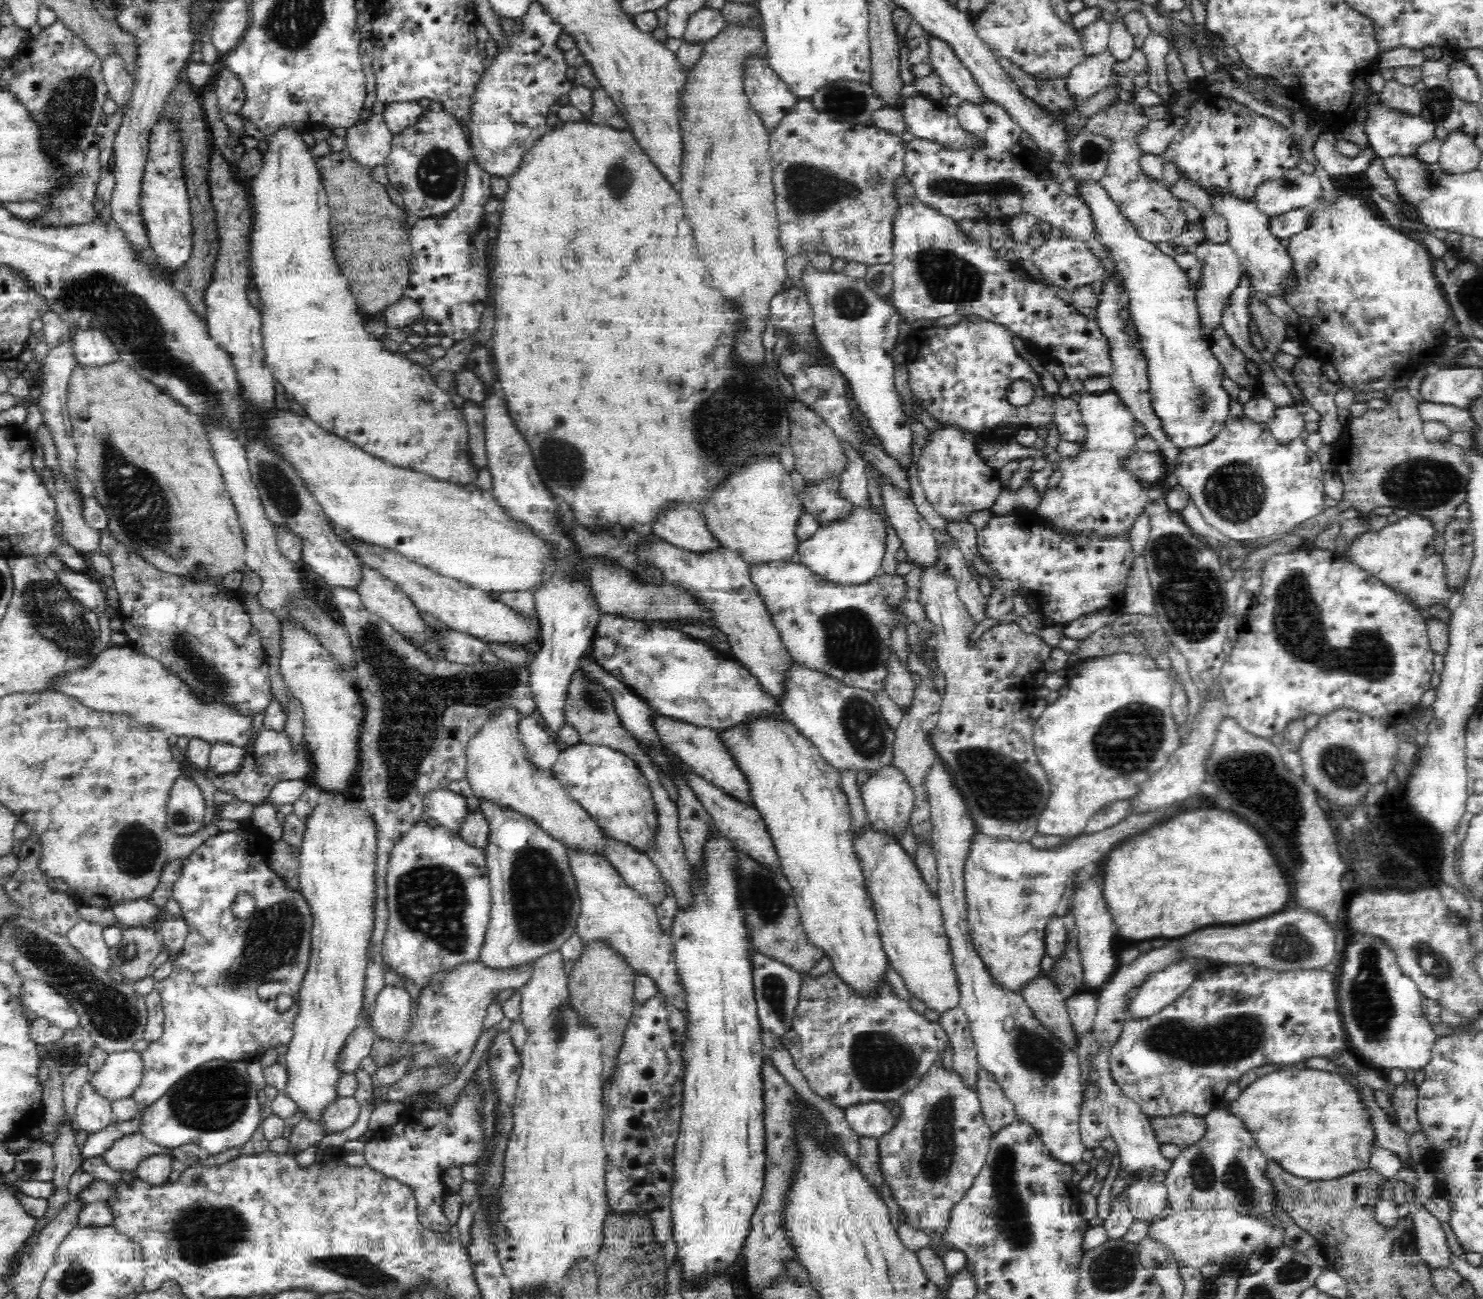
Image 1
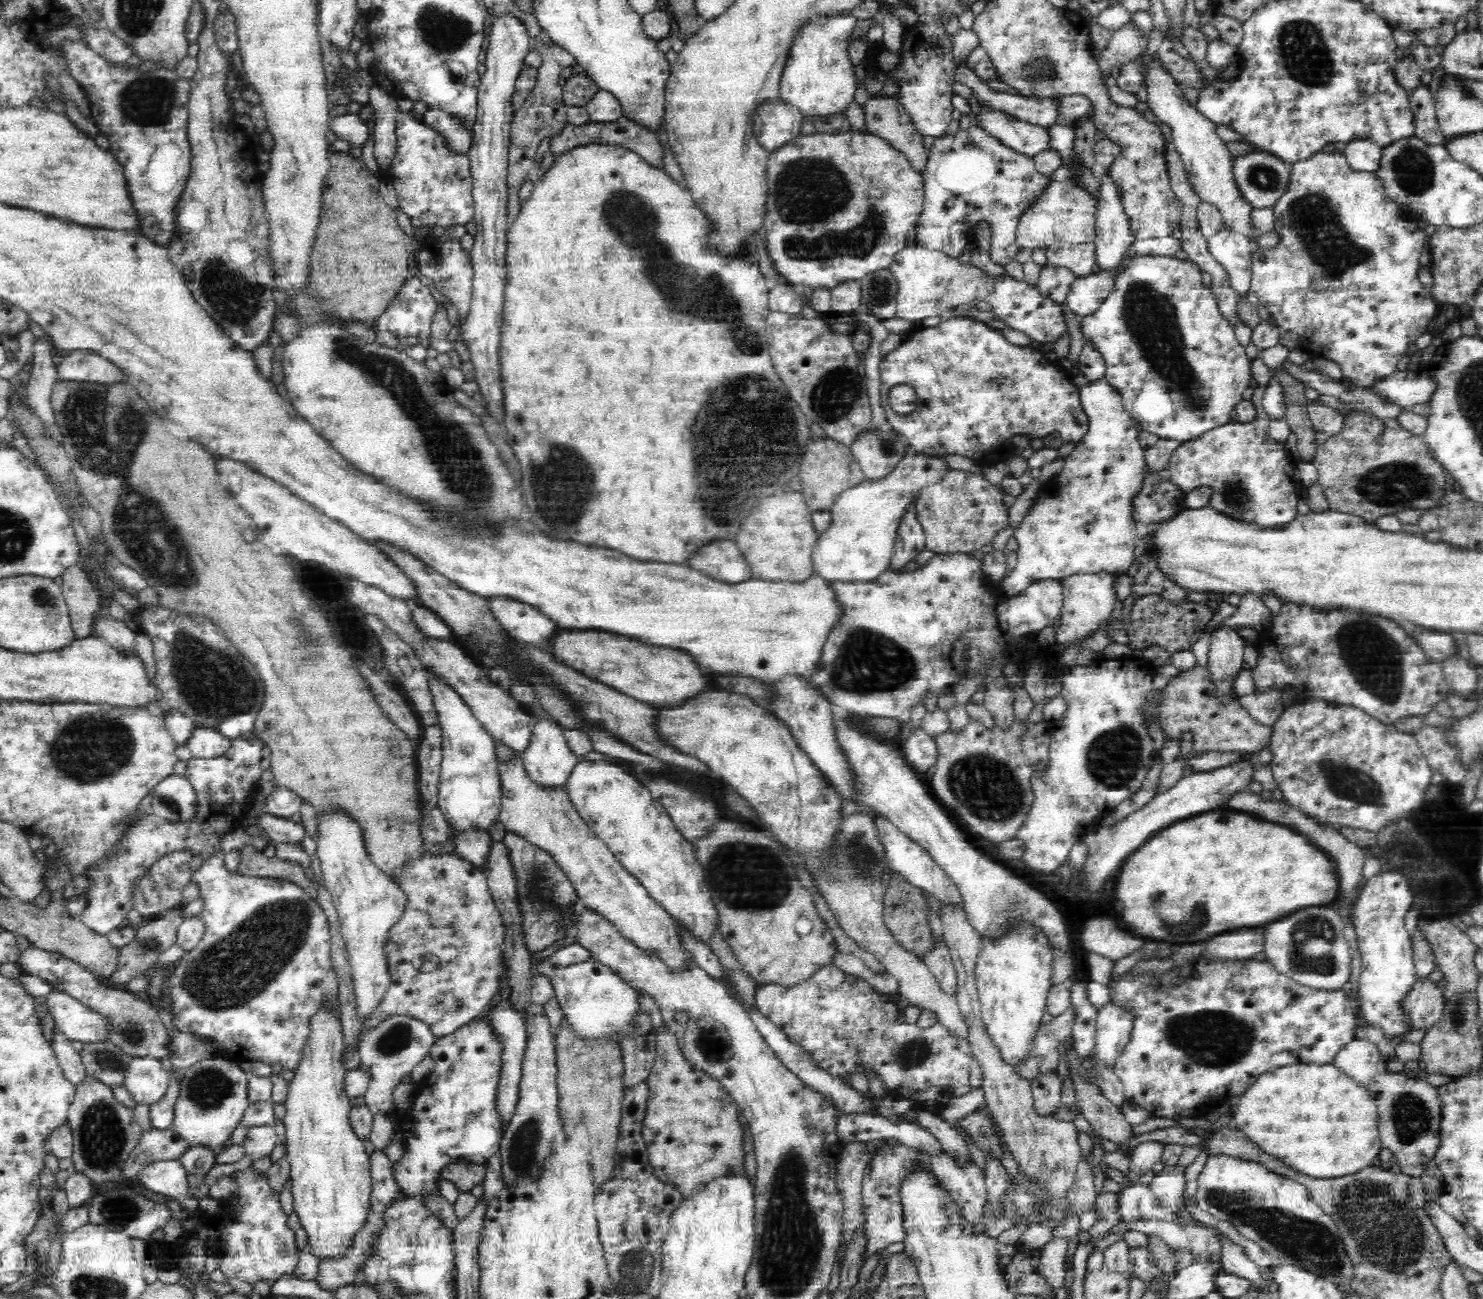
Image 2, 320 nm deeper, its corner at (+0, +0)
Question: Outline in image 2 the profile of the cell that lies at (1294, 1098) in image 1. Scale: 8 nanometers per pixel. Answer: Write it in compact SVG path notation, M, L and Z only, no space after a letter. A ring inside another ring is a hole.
M1334 1063L1330 1064L1290 1064L1288 1066L1276 1067L1270 1071L1260 1075L1254 1084L1245 1090L1236 1100L1236 1110L1233 1114L1233 1127L1241 1130L1244 1134L1256 1142L1260 1148L1264 1148L1264 1152L1274 1154L1276 1158L1280 1158L1284 1164L1292 1166L1296 1172L1302 1172L1306 1176L1318 1179L1340 1178L1348 1176L1348 1174L1356 1174L1362 1168L1370 1166L1372 1160L1378 1156L1383 1146L1378 1138L1378 1114L1377 1106L1370 1092L1364 1086L1356 1086L1357 1083L1352 1077L1342 1072Z

